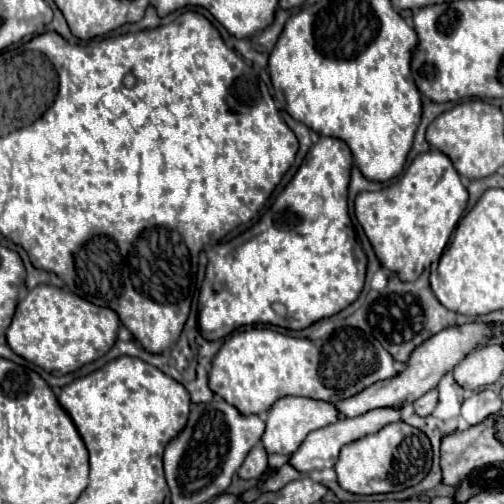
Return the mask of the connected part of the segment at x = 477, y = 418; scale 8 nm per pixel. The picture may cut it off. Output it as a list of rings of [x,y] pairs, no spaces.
[[[481,390],[475,396],[471,396],[469,400],[463,402],[461,406],[461,416],[469,422],[469,424],[479,424],[483,422],[489,414],[499,412],[501,408],[501,398],[497,392],[493,390]]]

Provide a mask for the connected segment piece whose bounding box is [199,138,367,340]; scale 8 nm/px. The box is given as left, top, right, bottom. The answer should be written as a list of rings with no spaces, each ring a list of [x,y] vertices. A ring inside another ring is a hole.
[[[321,138],[305,156],[301,168],[277,196],[261,220],[227,244],[213,246],[207,256],[207,274],[199,294],[199,330],[205,340],[221,340],[241,326],[275,324],[289,330],[303,330],[309,324],[329,318],[357,300],[363,290],[367,256],[357,240],[349,216],[347,188],[353,154],[339,138]]]

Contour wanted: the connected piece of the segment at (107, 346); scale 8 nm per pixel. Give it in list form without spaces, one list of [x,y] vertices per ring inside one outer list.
[[[39,284],[17,304],[7,330],[7,344],[25,360],[55,376],[63,376],[105,356],[117,340],[117,330],[119,316],[111,308],[95,306],[63,288]]]

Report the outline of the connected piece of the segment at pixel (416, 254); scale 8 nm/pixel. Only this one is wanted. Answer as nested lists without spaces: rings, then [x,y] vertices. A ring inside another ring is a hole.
[[[431,150],[419,154],[405,174],[391,186],[377,192],[357,194],[355,216],[381,264],[401,280],[417,280],[433,260],[439,260],[467,200],[469,192],[453,162],[441,150]]]

